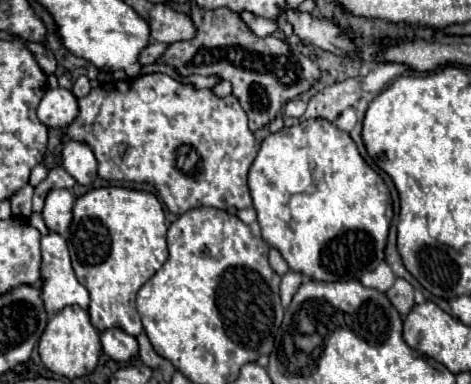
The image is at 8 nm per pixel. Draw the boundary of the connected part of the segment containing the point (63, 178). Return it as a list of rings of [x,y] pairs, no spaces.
[[[56,166],[48,172],[48,176],[34,188],[34,212],[40,214],[42,206],[44,206],[44,198],[52,188],[72,188],[76,184],[76,180],[62,168]]]

